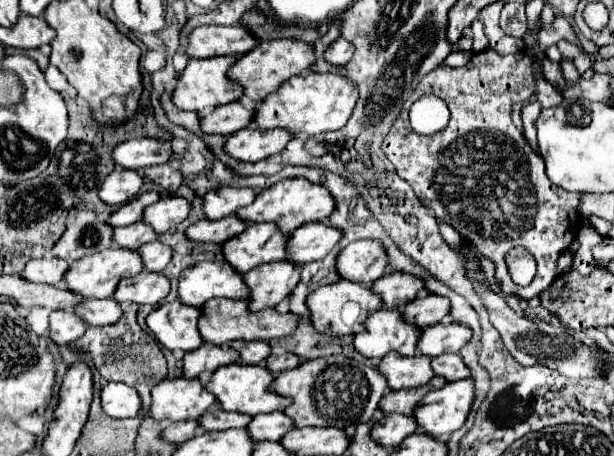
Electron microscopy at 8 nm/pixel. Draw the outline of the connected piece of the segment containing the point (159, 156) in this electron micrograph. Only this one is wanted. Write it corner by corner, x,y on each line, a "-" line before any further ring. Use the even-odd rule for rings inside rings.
131,139
113,149
115,165
131,171
167,163
169,157
171,157
171,143
159,139

